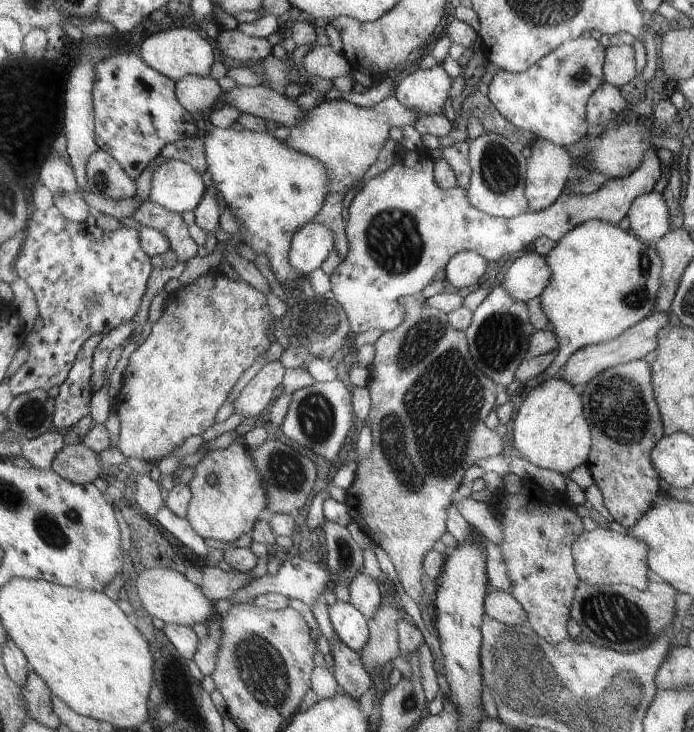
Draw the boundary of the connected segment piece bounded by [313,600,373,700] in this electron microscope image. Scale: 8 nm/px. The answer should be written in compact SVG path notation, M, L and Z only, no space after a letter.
M319 600L313 606L313 616L319 624L319 628L323 630L323 636L329 640L331 644L331 656L335 660L335 676L341 684L341 688L349 694L355 696L357 700L363 698L363 694L373 692L373 676L371 672L367 672L367 668L363 666L361 654L357 650L353 650L351 646L347 646L341 636L337 634L333 622L331 622L331 610L329 606Z

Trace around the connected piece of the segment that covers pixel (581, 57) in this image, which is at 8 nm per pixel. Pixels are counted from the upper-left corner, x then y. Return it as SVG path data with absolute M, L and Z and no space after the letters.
M575 38L559 44L525 72L513 74L495 70L487 98L495 110L511 124L525 132L533 132L537 140L551 140L569 148L591 134L587 122L587 102L603 84L605 48L595 38Z

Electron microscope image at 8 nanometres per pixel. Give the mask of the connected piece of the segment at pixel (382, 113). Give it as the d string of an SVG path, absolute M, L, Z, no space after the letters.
M389 96L387 100L379 102L373 108L361 108L343 98L323 100L307 114L309 118L301 126L291 128L291 134L285 142L327 164L331 172L329 194L343 192L347 188L355 188L359 180L367 174L367 170L373 166L373 162L377 162L381 148L391 138L391 130L395 126L405 130L407 126L413 126L421 118L417 110L407 108L397 96L393 98Z

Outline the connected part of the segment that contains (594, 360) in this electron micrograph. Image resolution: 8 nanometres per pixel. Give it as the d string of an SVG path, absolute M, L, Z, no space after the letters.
M651 312L645 320L633 324L631 328L621 332L621 336L617 336L617 338L613 338L605 344L593 344L593 346L579 348L577 352L573 352L573 356L569 356L569 360L559 370L557 376L569 384L583 384L583 382L589 384L599 372L605 372L607 368L621 366L621 364L627 364L633 360L643 360L645 354L649 354L651 350L657 350L657 332L669 324L667 318L669 318L669 312Z

